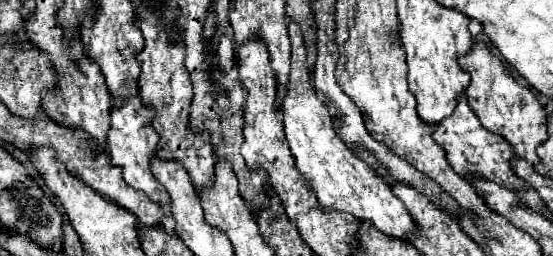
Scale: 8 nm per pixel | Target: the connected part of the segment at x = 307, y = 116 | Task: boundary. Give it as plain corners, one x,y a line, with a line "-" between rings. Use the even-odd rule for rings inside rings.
289,20
289,38
291,38
291,72
287,94
281,100
285,136
295,156
295,164
305,178
311,192
317,196
319,206
325,212
349,212
359,220
371,222
377,230
391,238
409,240
409,234
417,234
419,226
413,216
407,212
405,204
393,194
391,186
385,184
371,166
357,158
335,134
331,118
319,98
315,98
315,88
311,86
311,72
307,66
307,48
305,38
297,22

